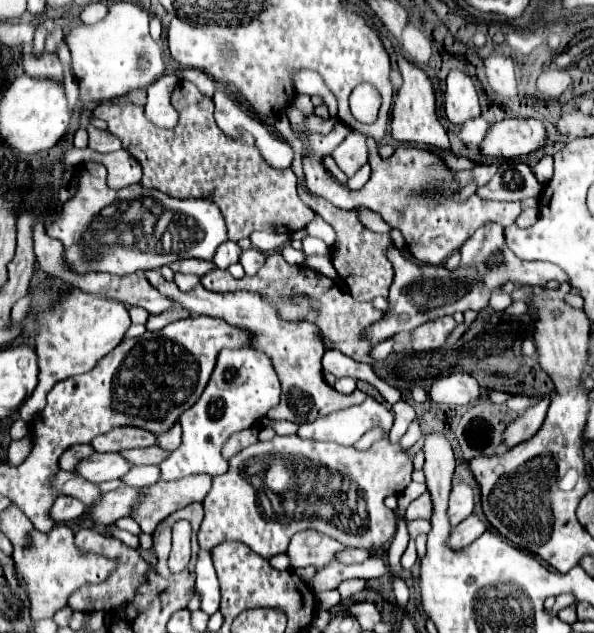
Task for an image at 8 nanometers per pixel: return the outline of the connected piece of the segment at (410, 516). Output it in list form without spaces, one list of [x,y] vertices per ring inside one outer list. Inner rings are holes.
[[[423,493],[419,499],[415,499],[415,501],[407,507],[405,519],[407,519],[407,521],[413,521],[413,519],[431,519],[431,511],[433,511],[433,507],[431,507],[431,497],[429,497],[429,493]]]

